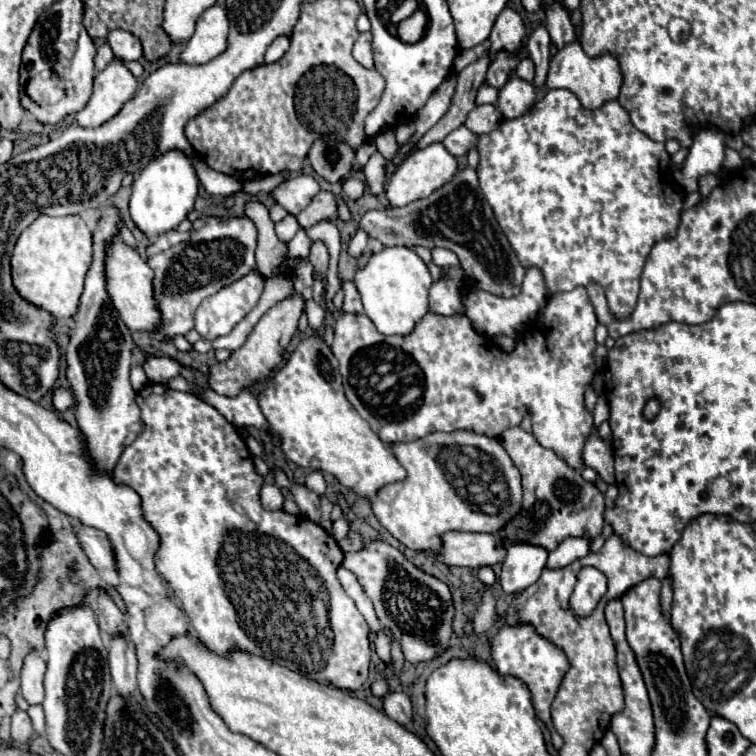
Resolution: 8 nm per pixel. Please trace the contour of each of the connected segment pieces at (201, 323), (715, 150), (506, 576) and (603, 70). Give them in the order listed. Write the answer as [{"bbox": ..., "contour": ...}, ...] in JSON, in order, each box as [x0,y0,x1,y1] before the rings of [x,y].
[{"bbox":[196,268,264,340],"contour":[[[256,268],[254,272],[242,276],[240,280],[236,280],[234,284],[228,284],[226,288],[222,288],[220,292],[208,296],[206,300],[202,300],[202,304],[196,310],[196,330],[204,340],[214,340],[218,336],[226,336],[260,300],[262,290],[264,290],[264,276],[260,274],[260,270]]]},{"bbox":[674,128,726,194],"contour":[[[706,128],[694,136],[694,144],[680,170],[674,170],[674,178],[686,194],[698,190],[698,180],[706,174],[718,174],[724,168],[726,134],[714,128]]]},{"bbox":[500,542,550,592],"contour":[[[526,542],[510,544],[500,574],[502,590],[520,592],[530,584],[534,584],[546,566],[548,554],[550,552],[546,548],[538,548],[536,544]]]},{"bbox":[546,42,622,108],"contour":[[[570,42],[558,50],[558,54],[550,60],[550,70],[546,76],[546,88],[566,88],[578,96],[584,108],[602,108],[606,100],[616,100],[622,88],[622,72],[620,64],[614,56],[604,54],[598,58],[590,58],[584,54],[578,42]]]}]

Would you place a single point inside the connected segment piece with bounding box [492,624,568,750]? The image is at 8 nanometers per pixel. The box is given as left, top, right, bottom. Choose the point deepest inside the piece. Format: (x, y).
(519, 651)

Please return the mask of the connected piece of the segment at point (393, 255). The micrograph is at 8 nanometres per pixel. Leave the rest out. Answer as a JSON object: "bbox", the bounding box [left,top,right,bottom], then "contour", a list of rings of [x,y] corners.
{"bbox":[354,246,434,336],"contour":[[[406,246],[384,248],[382,252],[374,254],[366,268],[356,270],[354,282],[364,304],[364,314],[382,334],[408,336],[414,330],[414,324],[418,324],[418,320],[430,312],[428,290],[434,280],[420,256]]]}

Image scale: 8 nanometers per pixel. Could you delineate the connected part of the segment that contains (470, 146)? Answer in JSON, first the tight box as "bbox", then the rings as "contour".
{"bbox":[444,126,478,156],"contour":[[[466,126],[456,128],[454,132],[450,132],[444,142],[446,150],[454,156],[466,156],[470,150],[474,150],[478,146],[478,134],[474,134],[472,130],[468,130]]]}

